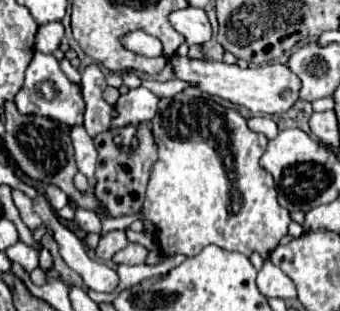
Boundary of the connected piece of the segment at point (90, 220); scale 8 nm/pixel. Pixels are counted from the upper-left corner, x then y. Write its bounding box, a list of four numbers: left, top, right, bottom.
[75,209,101,233]

